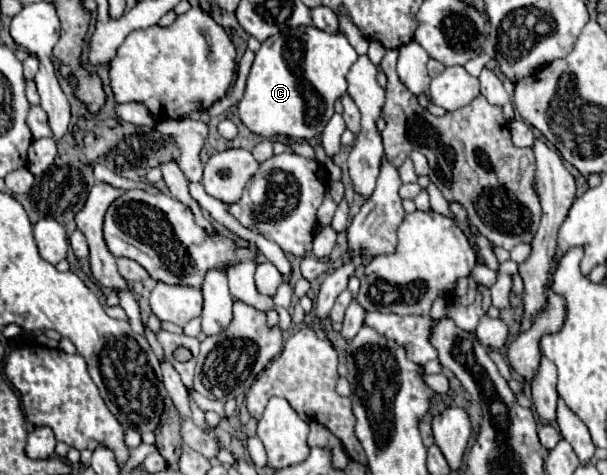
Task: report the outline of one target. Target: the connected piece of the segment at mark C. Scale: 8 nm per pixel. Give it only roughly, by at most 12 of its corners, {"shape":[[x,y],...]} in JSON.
{"shape":[[308,25],[256,51],[242,123],[312,139],[358,53]]}

